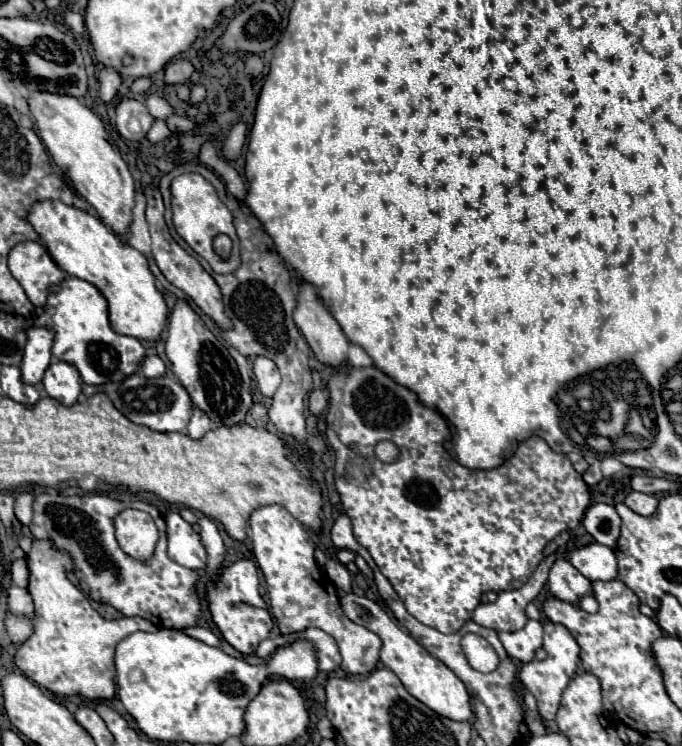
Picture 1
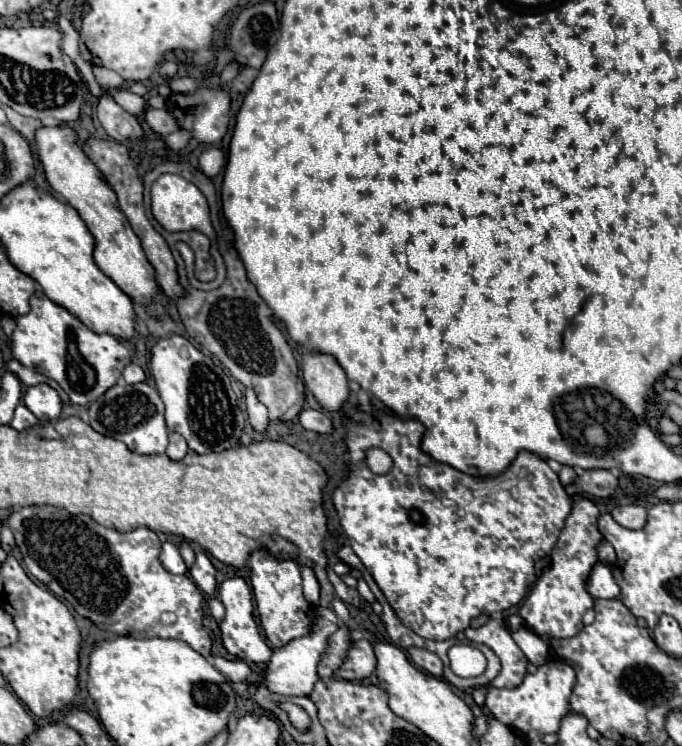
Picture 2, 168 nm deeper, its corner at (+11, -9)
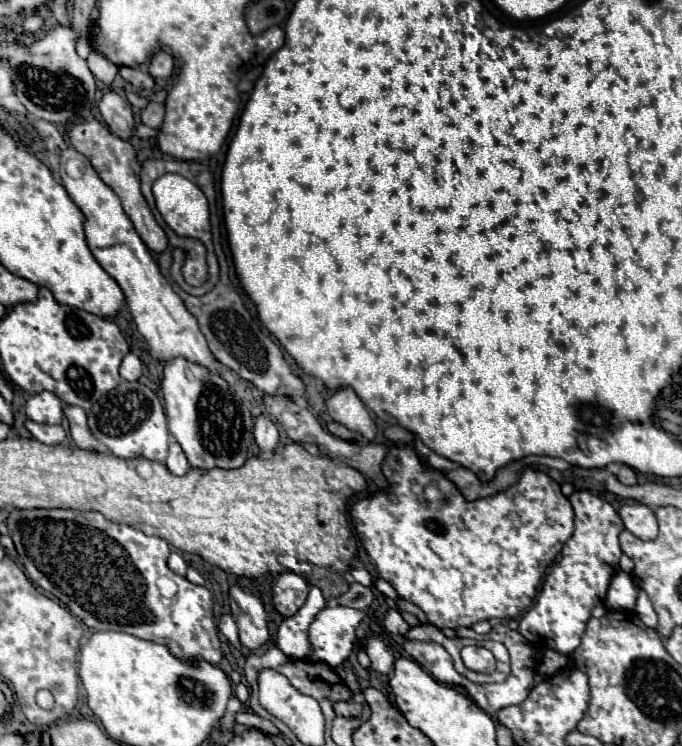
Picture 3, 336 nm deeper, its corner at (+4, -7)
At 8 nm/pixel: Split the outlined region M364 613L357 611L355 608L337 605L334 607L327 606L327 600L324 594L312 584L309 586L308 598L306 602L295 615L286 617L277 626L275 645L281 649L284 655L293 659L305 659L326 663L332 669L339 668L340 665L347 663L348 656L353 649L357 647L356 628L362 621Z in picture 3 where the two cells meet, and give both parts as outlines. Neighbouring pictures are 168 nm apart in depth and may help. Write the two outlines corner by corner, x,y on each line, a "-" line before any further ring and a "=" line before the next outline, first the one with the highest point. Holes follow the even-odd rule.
312,584
309,586
308,598
295,615
286,617
277,626
275,645
281,649
284,655
293,659
308,658
312,647
309,641
309,628
318,613
327,607
324,594
=
337,605
325,607
309,628
312,647
308,660
326,663
332,669
347,663
348,656
357,647
356,628
364,613
355,608

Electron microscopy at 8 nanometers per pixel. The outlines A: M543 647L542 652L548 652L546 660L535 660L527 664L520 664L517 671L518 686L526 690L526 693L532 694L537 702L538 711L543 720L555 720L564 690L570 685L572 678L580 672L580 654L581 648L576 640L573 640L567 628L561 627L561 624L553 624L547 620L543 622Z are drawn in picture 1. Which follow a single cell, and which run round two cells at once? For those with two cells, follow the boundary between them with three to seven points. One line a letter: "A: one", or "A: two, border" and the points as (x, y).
A: one

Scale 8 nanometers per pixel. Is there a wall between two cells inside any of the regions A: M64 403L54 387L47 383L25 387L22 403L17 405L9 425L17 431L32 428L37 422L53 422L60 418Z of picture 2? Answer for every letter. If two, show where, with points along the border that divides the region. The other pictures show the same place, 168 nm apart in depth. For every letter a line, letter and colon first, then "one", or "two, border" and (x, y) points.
A: two, border (22, 401), (29, 411), (38, 421)

